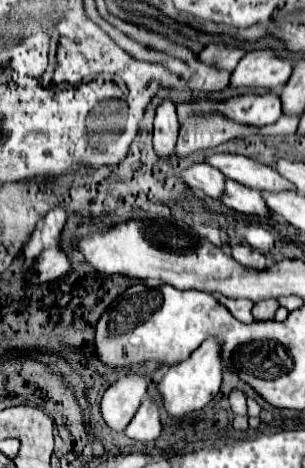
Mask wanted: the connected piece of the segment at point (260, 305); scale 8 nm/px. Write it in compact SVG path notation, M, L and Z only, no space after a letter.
M270 298L270 300L260 300L260 302L256 302L256 306L252 308L252 316L254 316L254 320L262 320L262 322L264 322L264 320L272 320L278 308L280 308L280 304L278 304L278 300L274 300L274 298Z

